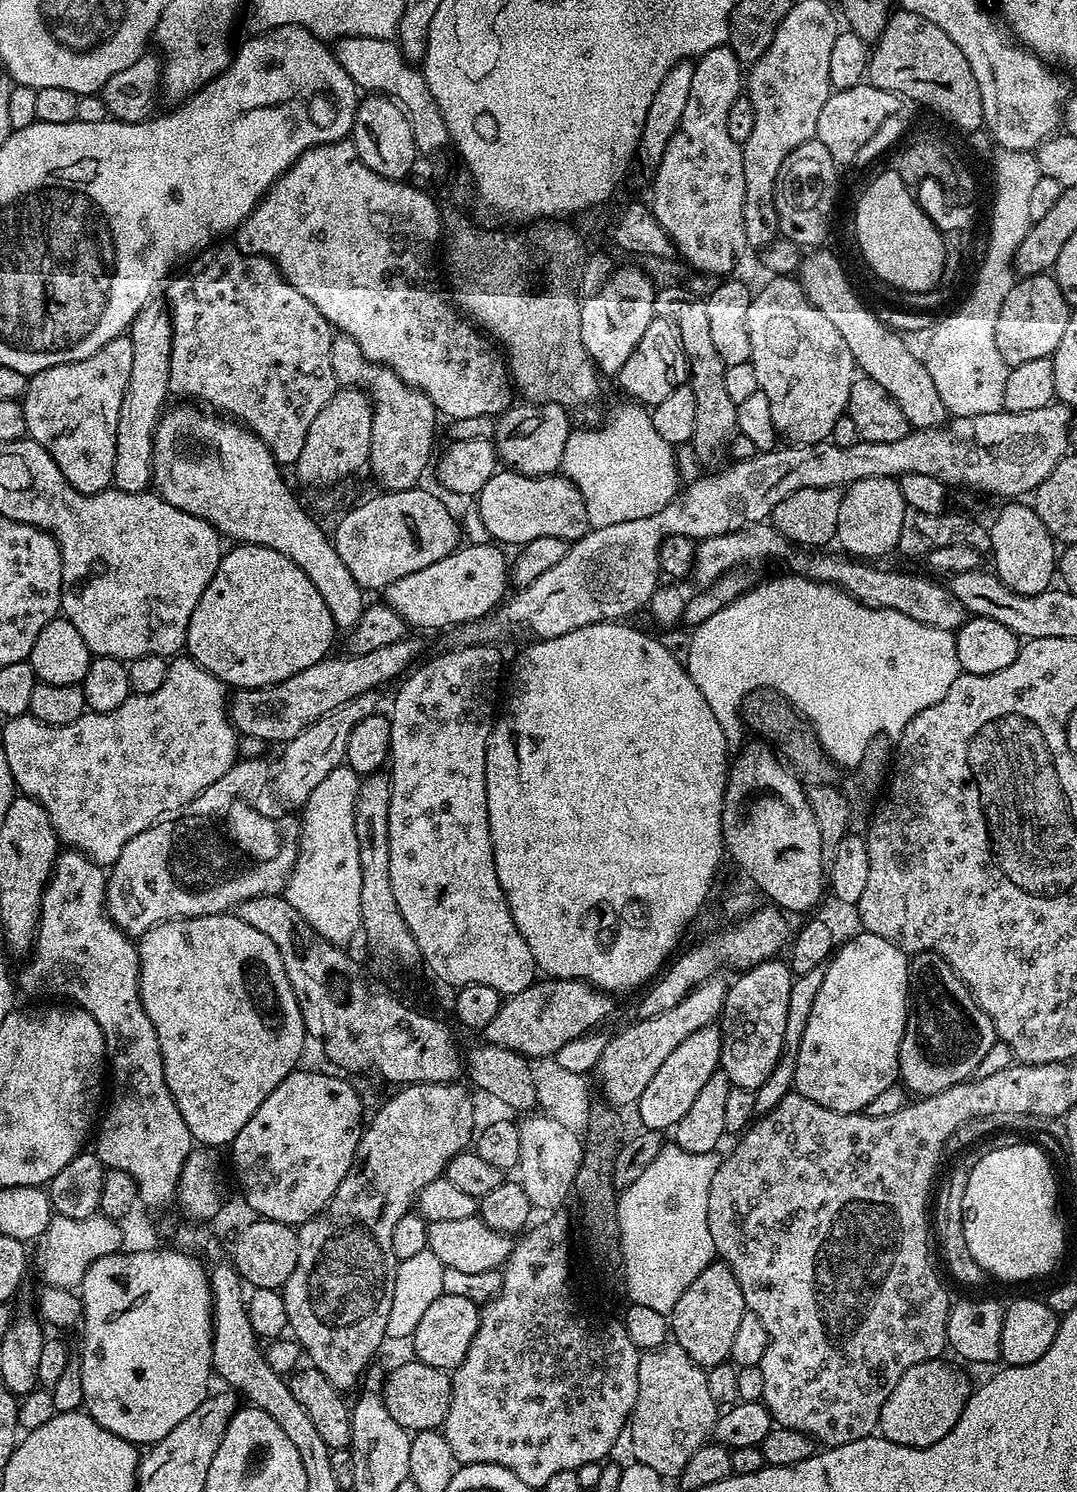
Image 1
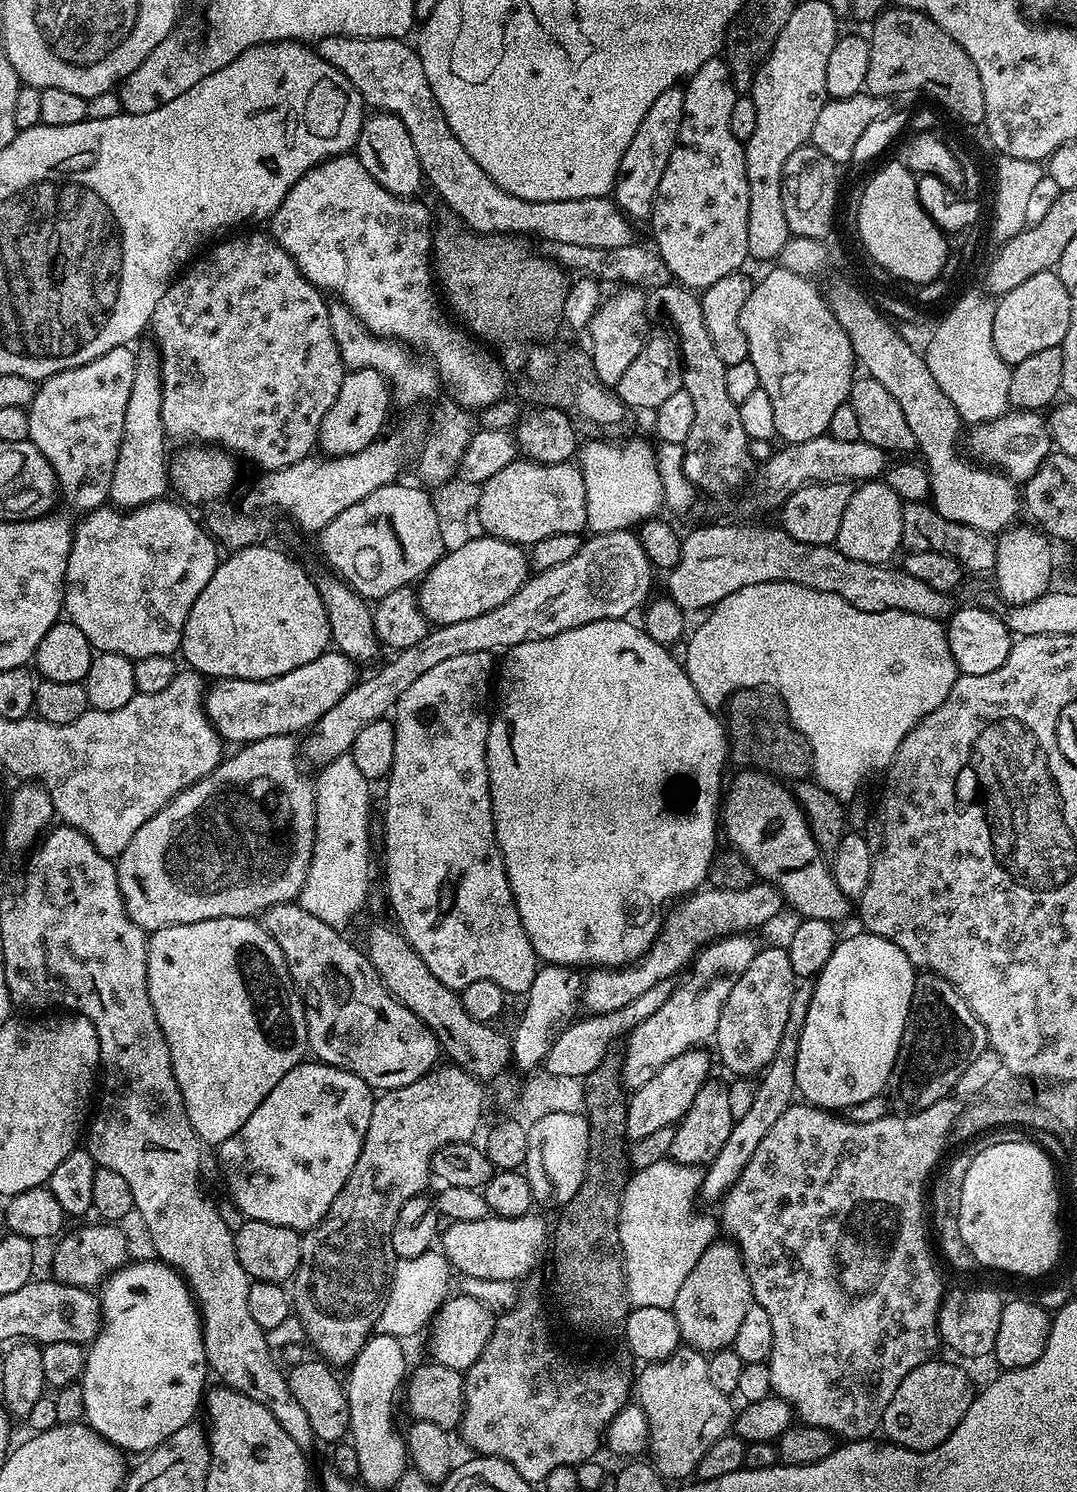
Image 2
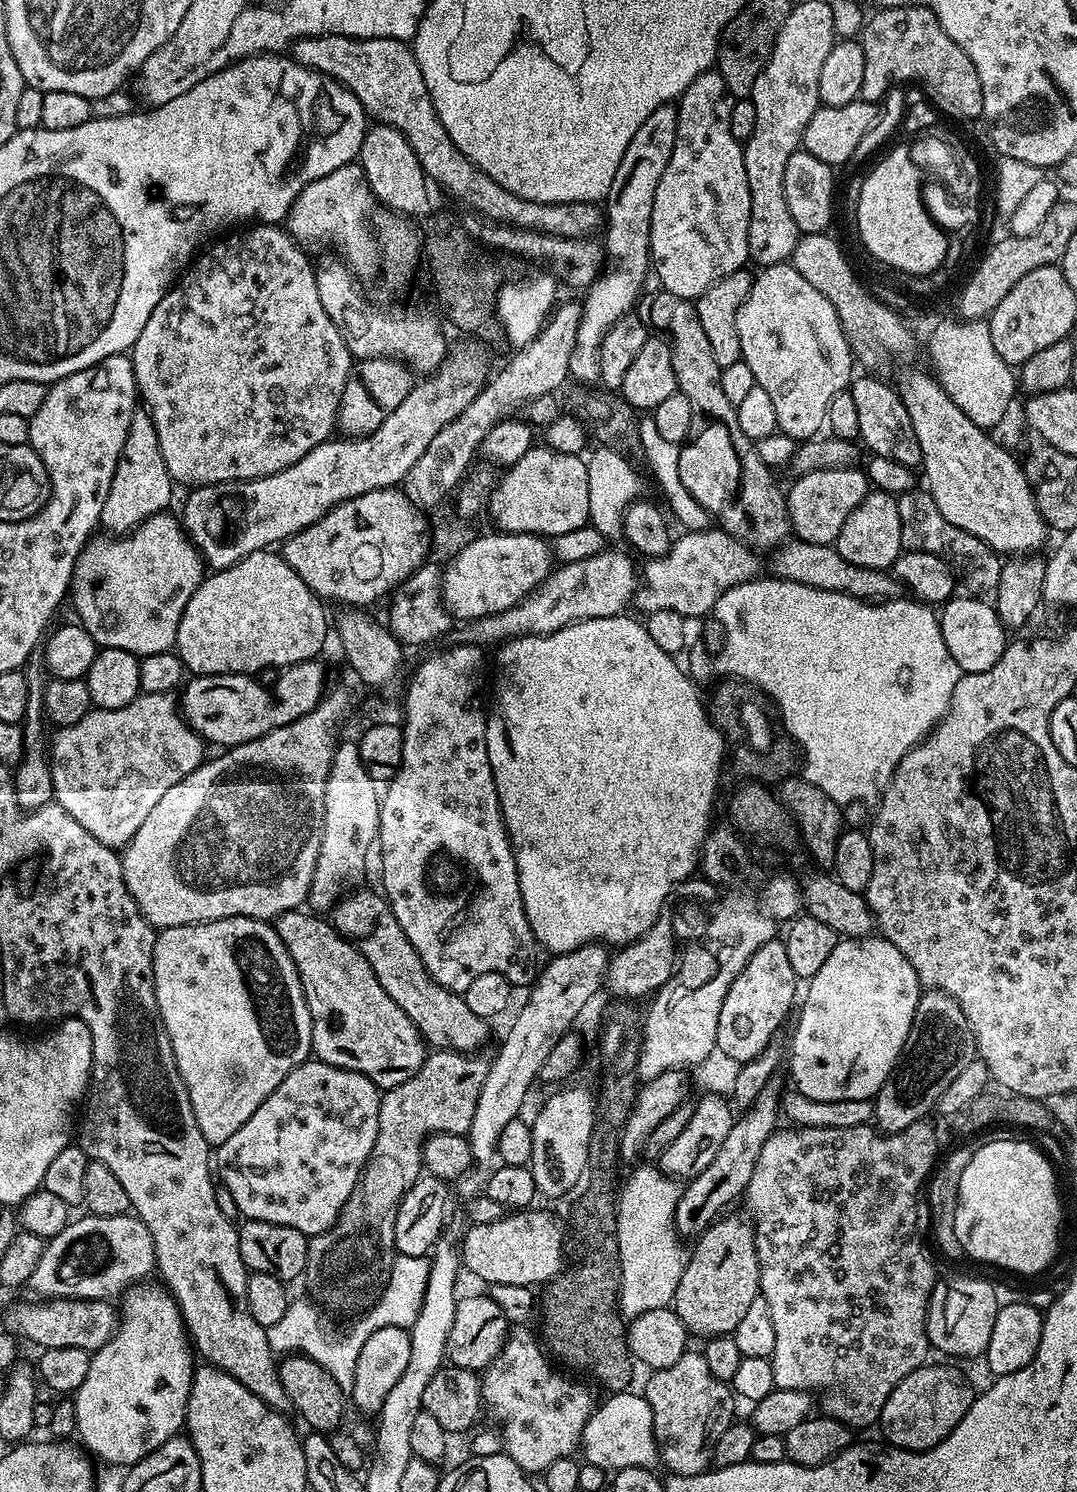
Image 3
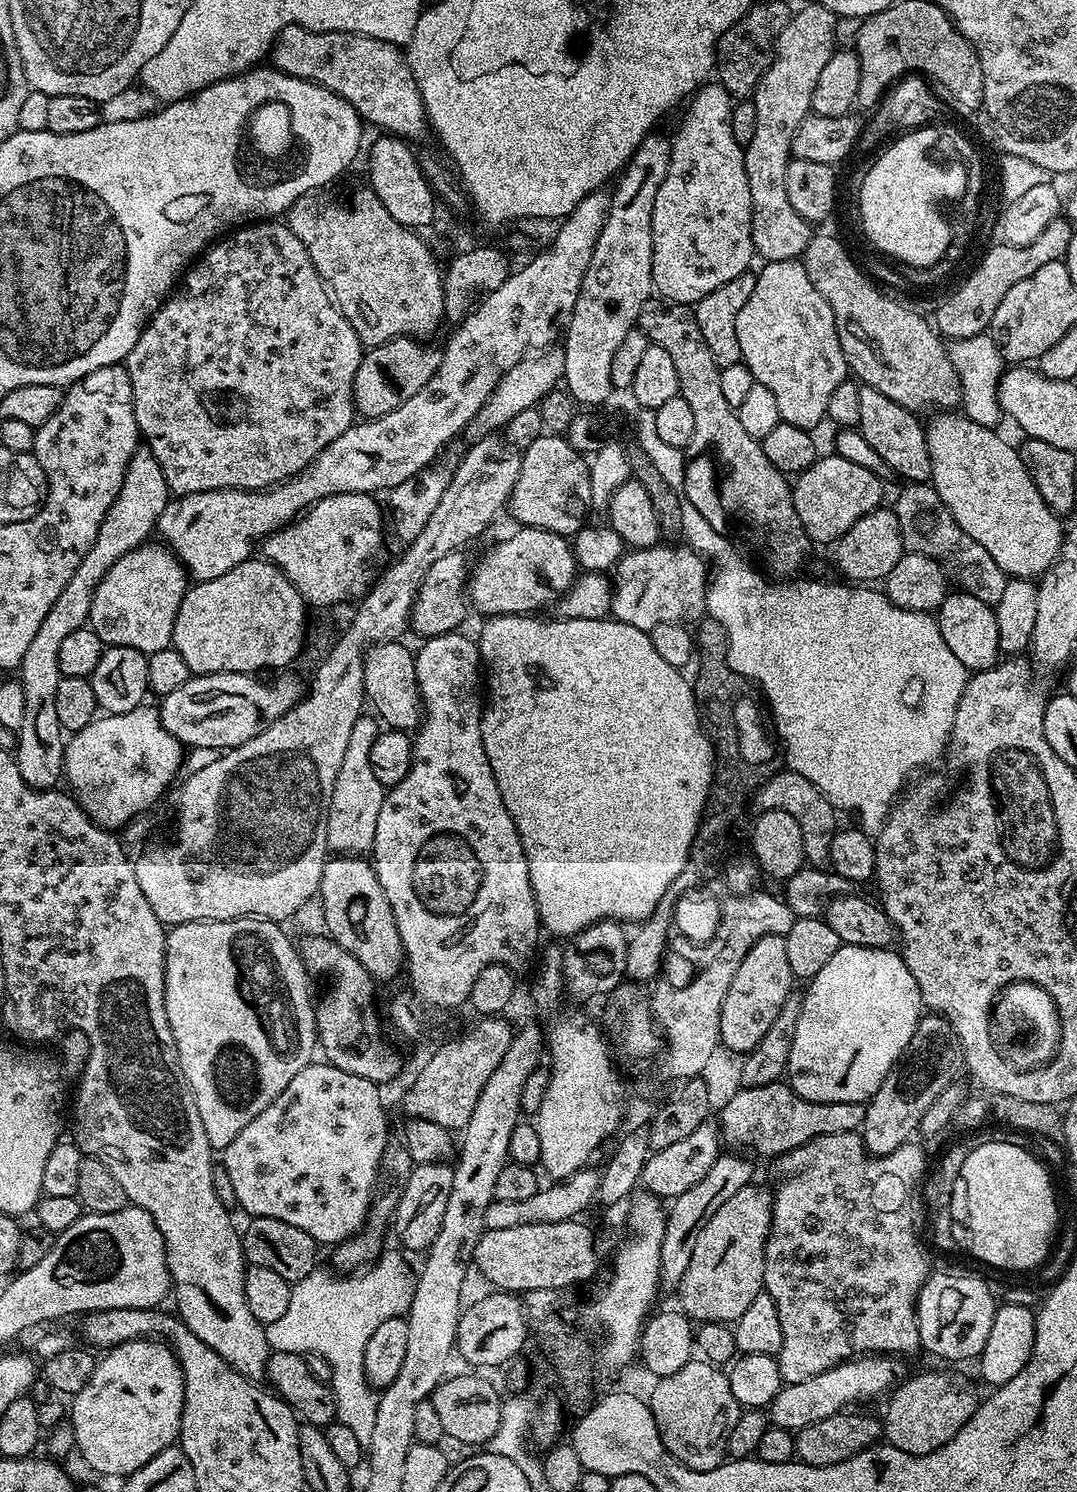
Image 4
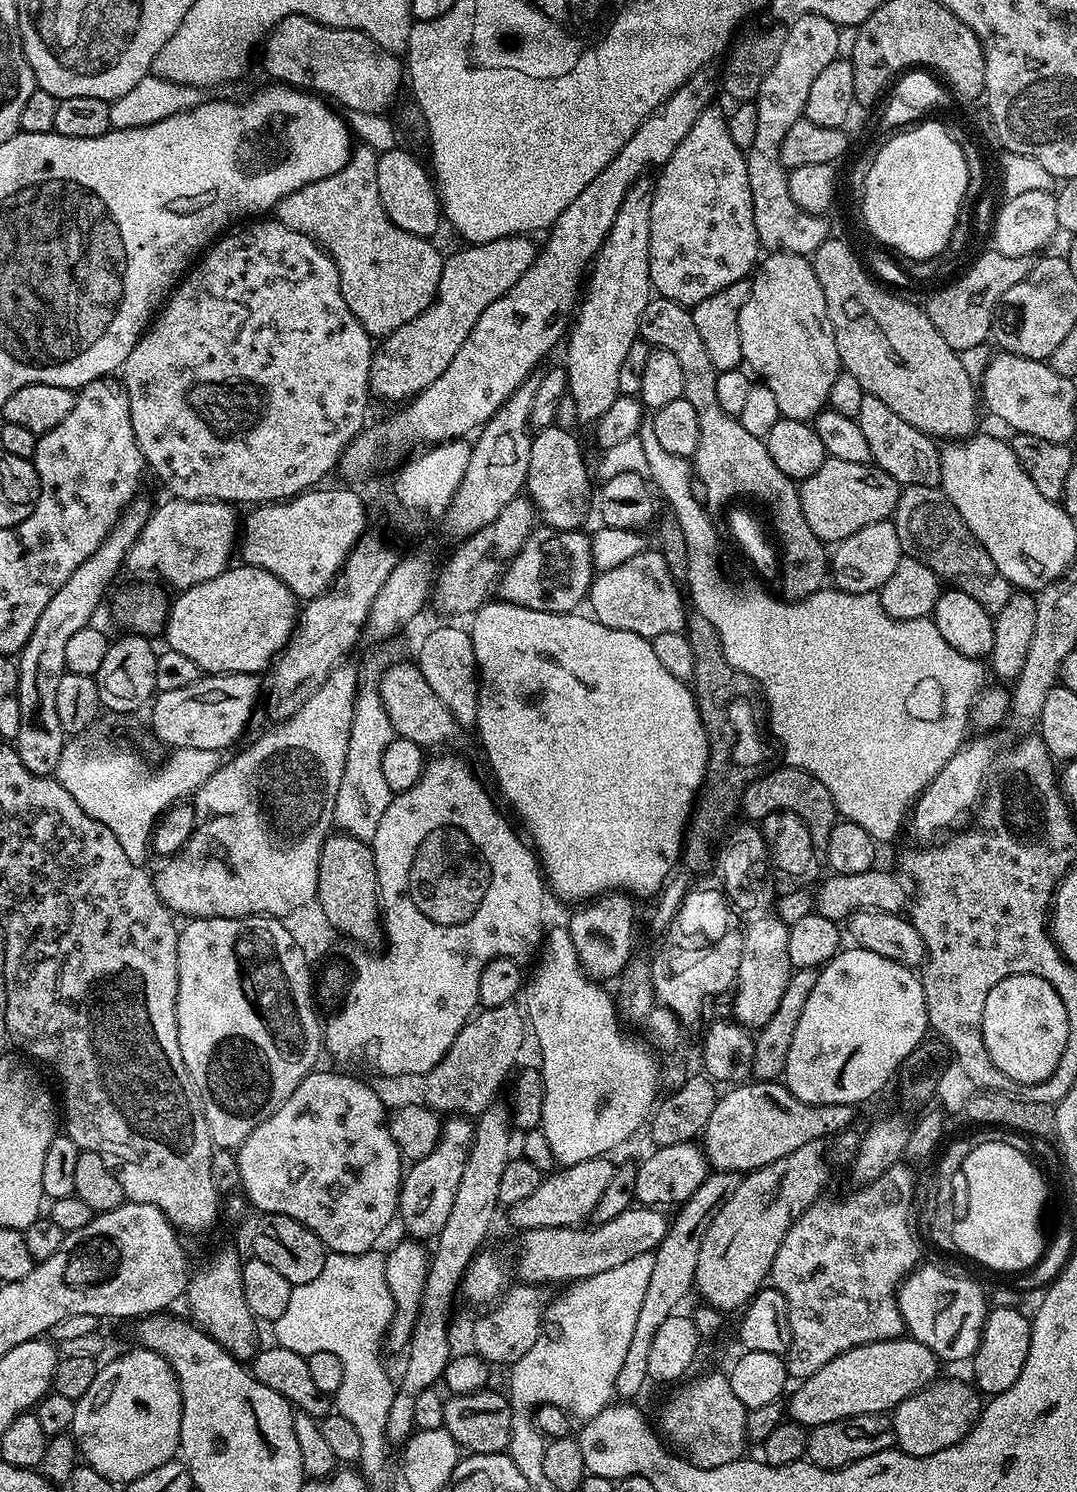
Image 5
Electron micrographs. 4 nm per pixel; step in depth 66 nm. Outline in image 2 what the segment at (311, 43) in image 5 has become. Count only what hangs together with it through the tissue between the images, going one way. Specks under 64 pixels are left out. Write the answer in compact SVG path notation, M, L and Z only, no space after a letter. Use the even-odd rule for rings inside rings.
M331 36L330 38L322 38L316 45L315 50L320 57L326 62L330 62L330 66L334 66L338 70L342 70L342 74L346 74L346 78L350 78L350 82L354 86L354 90L358 90L358 94L364 100L365 105L369 109L377 112L389 112L394 114L402 122L402 126L406 126L406 130L410 134L410 142L414 142L414 154L418 154L418 162L420 170L425 181L432 183L432 188L437 192L439 203L450 206L450 210L454 210L454 214L473 232L481 234L507 234L517 238L528 238L524 236L537 236L540 240L552 240L553 245L569 244L570 246L586 246L600 248L614 248L630 246L637 239L633 221L629 220L620 207L616 204L615 199L608 196L595 196L594 198L566 198L558 202L530 202L526 198L518 198L514 194L510 194L506 190L502 190L500 186L495 184L490 176L486 174L486 170L482 170L482 166L478 166L478 162L474 162L474 158L470 158L466 146L462 146L462 142L458 142L458 138L454 138L454 130L450 130L450 122L446 122L446 114L442 114L442 106L438 106L438 102L434 98L434 90L430 90L430 82L426 82L426 70L422 70L422 62L420 61L420 53L415 47L412 48L403 39L391 40L390 38L362 38L361 36Z

